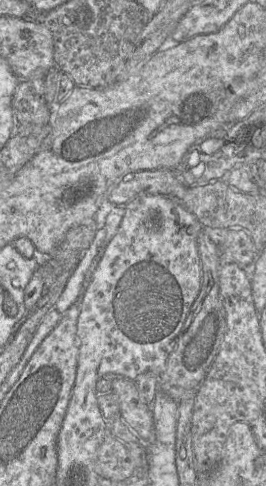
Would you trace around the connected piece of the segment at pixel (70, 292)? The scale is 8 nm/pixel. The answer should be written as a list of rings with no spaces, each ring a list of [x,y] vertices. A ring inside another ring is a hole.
[[[99,228],[89,248],[83,253],[81,259],[73,269],[65,288],[59,296],[54,308],[64,313],[79,298],[86,271],[97,253],[97,248],[105,236],[105,229]]]

